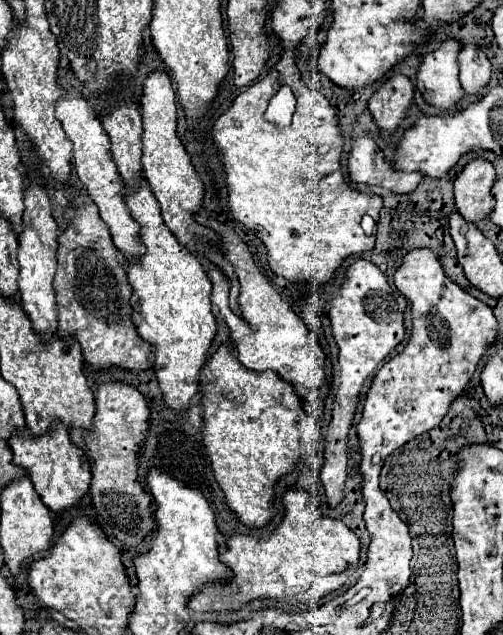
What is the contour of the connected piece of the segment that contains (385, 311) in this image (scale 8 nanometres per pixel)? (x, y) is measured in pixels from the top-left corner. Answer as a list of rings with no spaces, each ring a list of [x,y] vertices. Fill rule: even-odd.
[[[365,259],[353,261],[347,269],[345,281],[331,299],[329,319],[333,325],[333,335],[339,347],[339,365],[341,365],[341,385],[335,397],[333,419],[327,429],[327,445],[325,445],[325,463],[321,469],[321,483],[325,487],[327,503],[335,509],[343,499],[345,479],[347,479],[347,435],[351,429],[351,421],[355,417],[359,395],[365,381],[373,375],[377,365],[405,339],[405,313],[407,301],[399,293],[399,289],[391,287],[385,275],[377,265]]]

